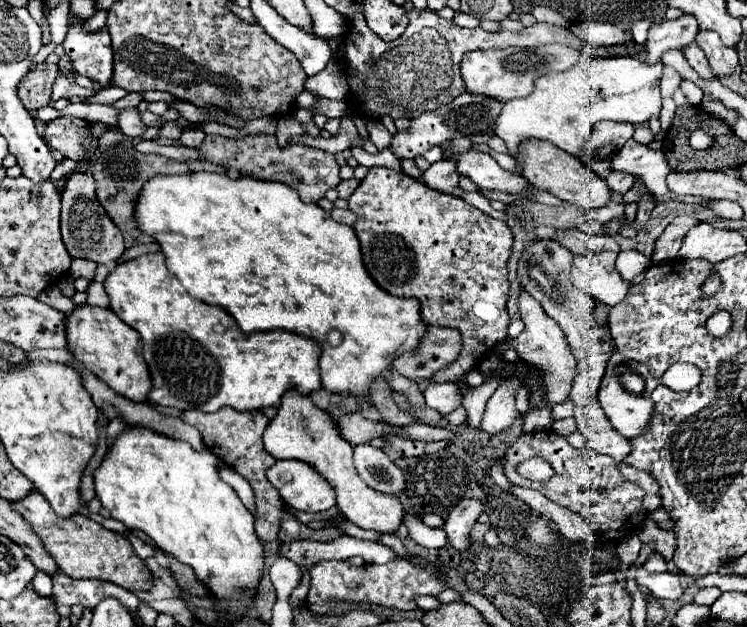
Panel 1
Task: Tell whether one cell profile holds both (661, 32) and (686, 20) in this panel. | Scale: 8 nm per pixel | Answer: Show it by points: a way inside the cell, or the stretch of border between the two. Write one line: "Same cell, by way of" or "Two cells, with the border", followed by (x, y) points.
Same cell, by way of (675, 26)

